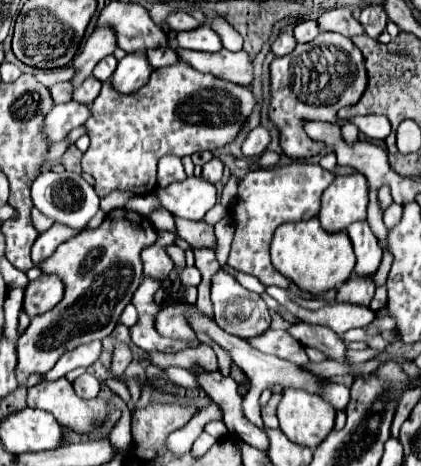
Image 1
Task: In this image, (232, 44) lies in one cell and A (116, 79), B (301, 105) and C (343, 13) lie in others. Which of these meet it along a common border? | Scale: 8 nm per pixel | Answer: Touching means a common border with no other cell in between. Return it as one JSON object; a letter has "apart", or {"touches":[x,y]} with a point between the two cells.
{"A":"apart","B":"apart","C":"apart"}

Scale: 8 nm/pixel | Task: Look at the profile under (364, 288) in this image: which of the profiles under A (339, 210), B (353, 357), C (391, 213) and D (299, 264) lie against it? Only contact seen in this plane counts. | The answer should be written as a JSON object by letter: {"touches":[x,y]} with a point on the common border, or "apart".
{"A":"apart","B":"apart","C":"apart","D":{"touches":[344,282]}}

